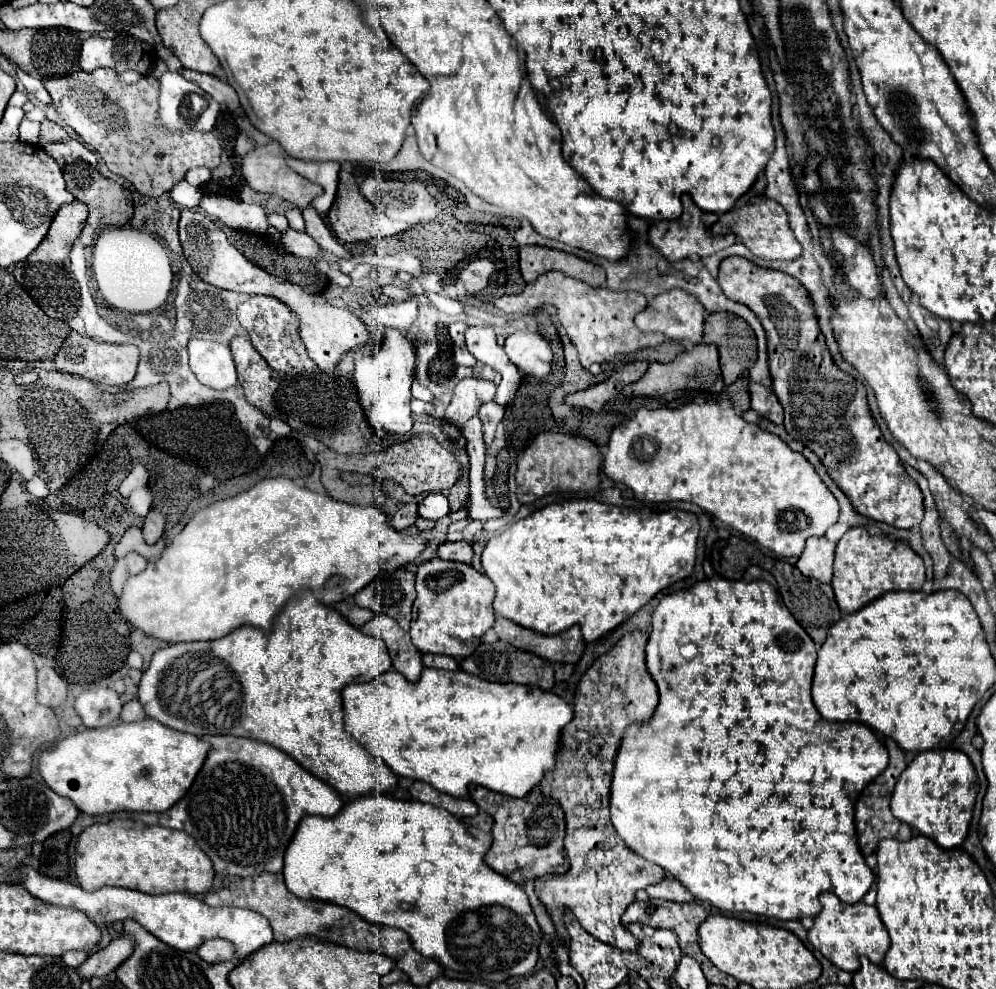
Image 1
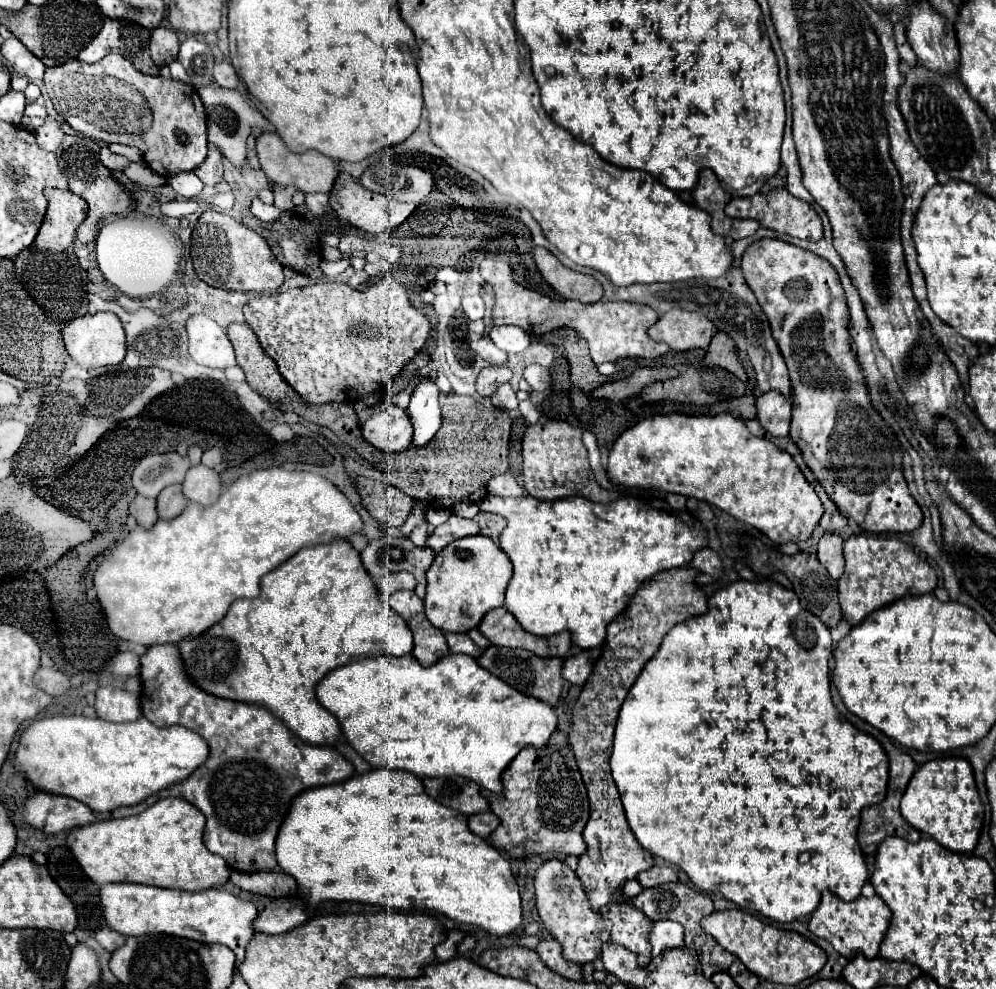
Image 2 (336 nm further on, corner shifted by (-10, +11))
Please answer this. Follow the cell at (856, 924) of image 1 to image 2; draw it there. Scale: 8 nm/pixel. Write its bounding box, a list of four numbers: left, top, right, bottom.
[809,891,891,959]

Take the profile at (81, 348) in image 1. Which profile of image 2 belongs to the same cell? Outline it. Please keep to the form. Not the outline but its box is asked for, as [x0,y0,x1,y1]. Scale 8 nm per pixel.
[63,313,127,367]

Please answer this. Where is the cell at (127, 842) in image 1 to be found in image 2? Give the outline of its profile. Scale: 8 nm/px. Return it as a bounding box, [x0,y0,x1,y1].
[67,799,231,891]

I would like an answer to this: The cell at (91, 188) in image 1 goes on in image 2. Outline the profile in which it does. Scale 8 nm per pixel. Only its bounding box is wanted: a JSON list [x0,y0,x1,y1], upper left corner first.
[59,141,131,243]

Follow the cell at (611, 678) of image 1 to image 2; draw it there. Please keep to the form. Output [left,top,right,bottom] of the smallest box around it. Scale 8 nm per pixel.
[567,569,707,913]

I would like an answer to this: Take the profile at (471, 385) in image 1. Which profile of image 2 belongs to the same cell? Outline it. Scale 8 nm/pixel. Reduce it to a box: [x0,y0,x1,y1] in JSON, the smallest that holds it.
[475,365,513,397]

